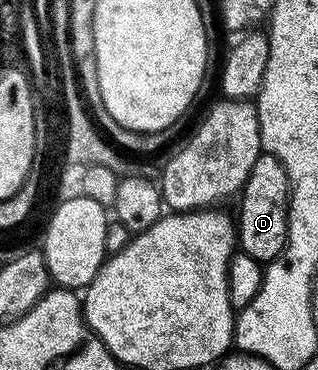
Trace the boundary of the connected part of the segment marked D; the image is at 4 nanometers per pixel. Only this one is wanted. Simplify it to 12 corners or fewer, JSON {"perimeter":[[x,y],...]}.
{"perimeter":[[262,154],[239,193],[235,240],[268,262],[289,229],[289,179]]}

